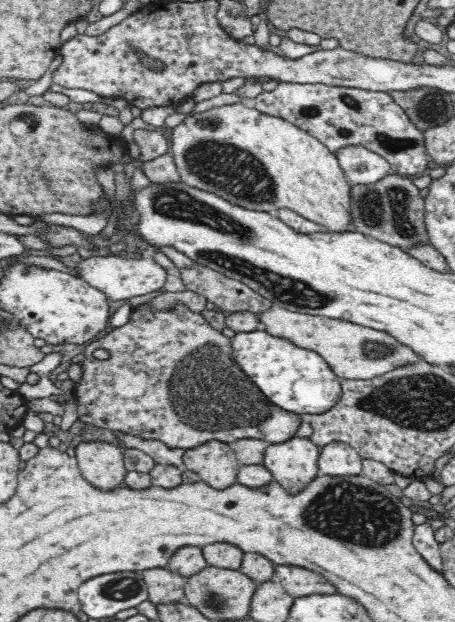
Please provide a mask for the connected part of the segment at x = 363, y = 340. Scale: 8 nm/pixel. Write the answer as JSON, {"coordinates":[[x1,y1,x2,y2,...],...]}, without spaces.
{"coordinates":[[273,305,269,310,258,314,262,328,273,336,280,336,294,342,299,348,314,350,333,369,340,380,371,380,396,368,425,361,420,354,395,340,391,334,381,330,371,330,345,320,297,314]]}

